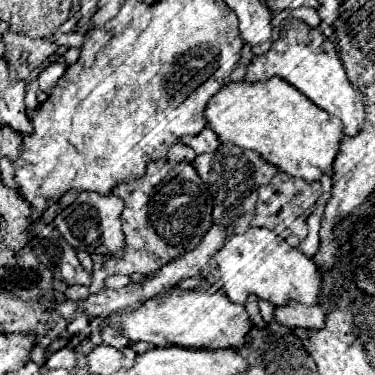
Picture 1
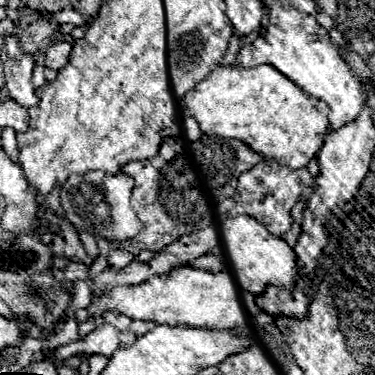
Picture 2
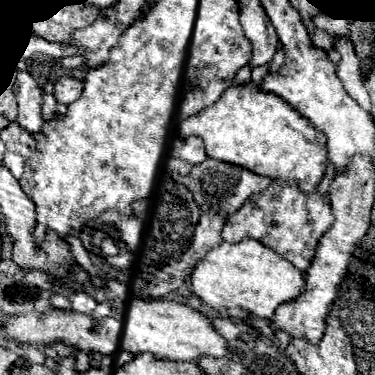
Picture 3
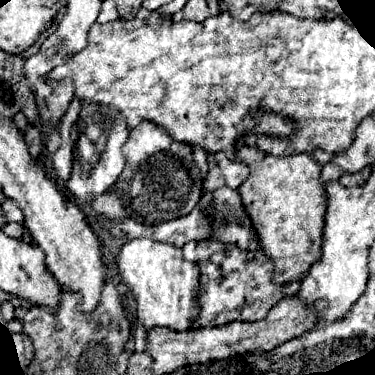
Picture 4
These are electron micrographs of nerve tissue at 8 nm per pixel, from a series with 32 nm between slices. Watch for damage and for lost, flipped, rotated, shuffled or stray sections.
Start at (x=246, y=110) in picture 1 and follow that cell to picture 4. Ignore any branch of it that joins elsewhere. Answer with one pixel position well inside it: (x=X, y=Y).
(x=285, y=199)

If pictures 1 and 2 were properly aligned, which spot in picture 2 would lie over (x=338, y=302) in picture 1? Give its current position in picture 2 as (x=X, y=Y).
(x=319, y=291)

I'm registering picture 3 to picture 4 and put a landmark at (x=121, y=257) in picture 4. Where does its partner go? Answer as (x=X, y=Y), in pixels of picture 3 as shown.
(x=197, y=294)

